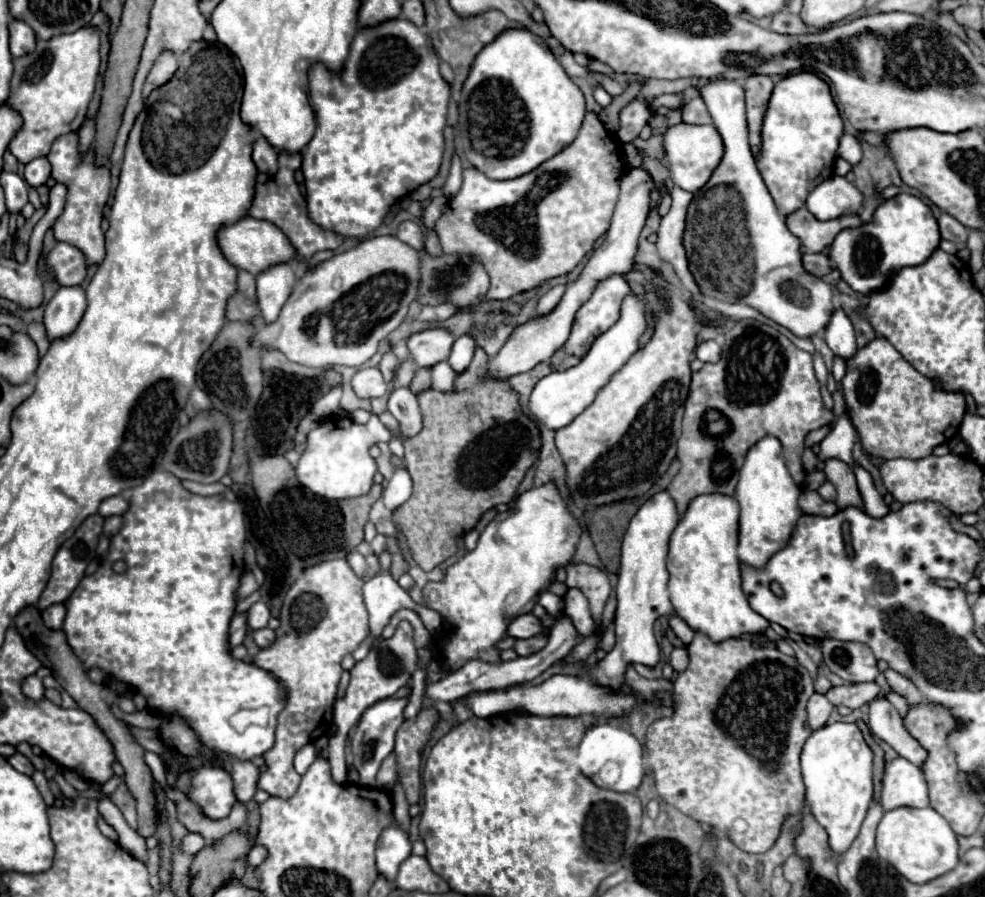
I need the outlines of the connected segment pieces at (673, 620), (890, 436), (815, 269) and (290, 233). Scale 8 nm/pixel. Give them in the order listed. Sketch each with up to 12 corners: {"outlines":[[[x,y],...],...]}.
{"outlines":[[[672,614],[670,628],[684,644],[694,638],[692,630],[680,616]],[[882,336],[842,394],[862,448],[926,458],[958,434],[964,394],[940,390]],[[826,254],[802,256],[804,268],[822,278],[832,272]],[[278,154],[256,186],[250,216],[276,224],[296,258],[336,250],[344,236],[308,216],[294,172],[302,154]]]}

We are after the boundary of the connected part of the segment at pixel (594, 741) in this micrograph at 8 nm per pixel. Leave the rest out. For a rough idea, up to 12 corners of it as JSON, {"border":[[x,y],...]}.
{"border":[[600,722],[578,746],[578,768],[598,788],[634,792],[642,746]]}

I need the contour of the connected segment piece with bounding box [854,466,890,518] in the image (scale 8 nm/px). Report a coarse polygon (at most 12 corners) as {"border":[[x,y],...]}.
{"border":[[854,468],[866,514],[884,518],[890,510],[870,472]]}

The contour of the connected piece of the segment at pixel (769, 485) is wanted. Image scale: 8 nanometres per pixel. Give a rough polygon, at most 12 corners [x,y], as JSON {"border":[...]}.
{"border":[[778,438],[748,452],[734,494],[738,558],[764,568],[802,516]]}

